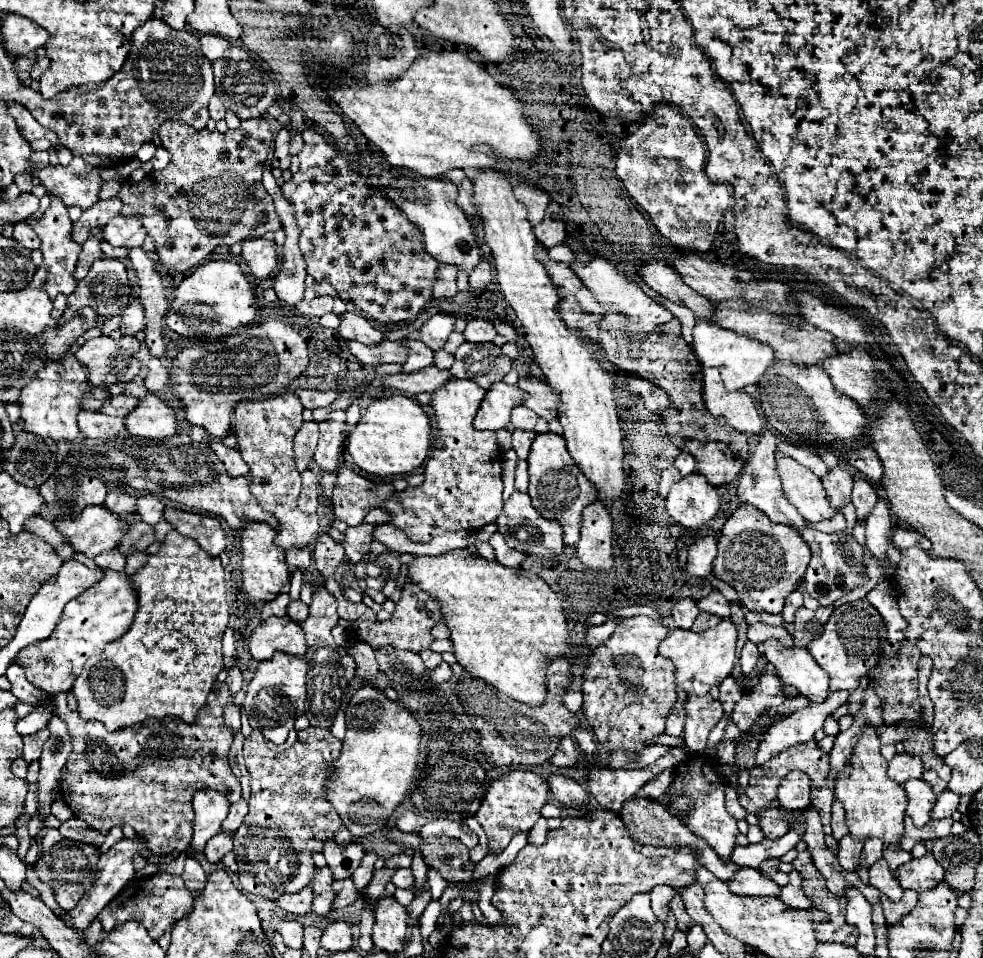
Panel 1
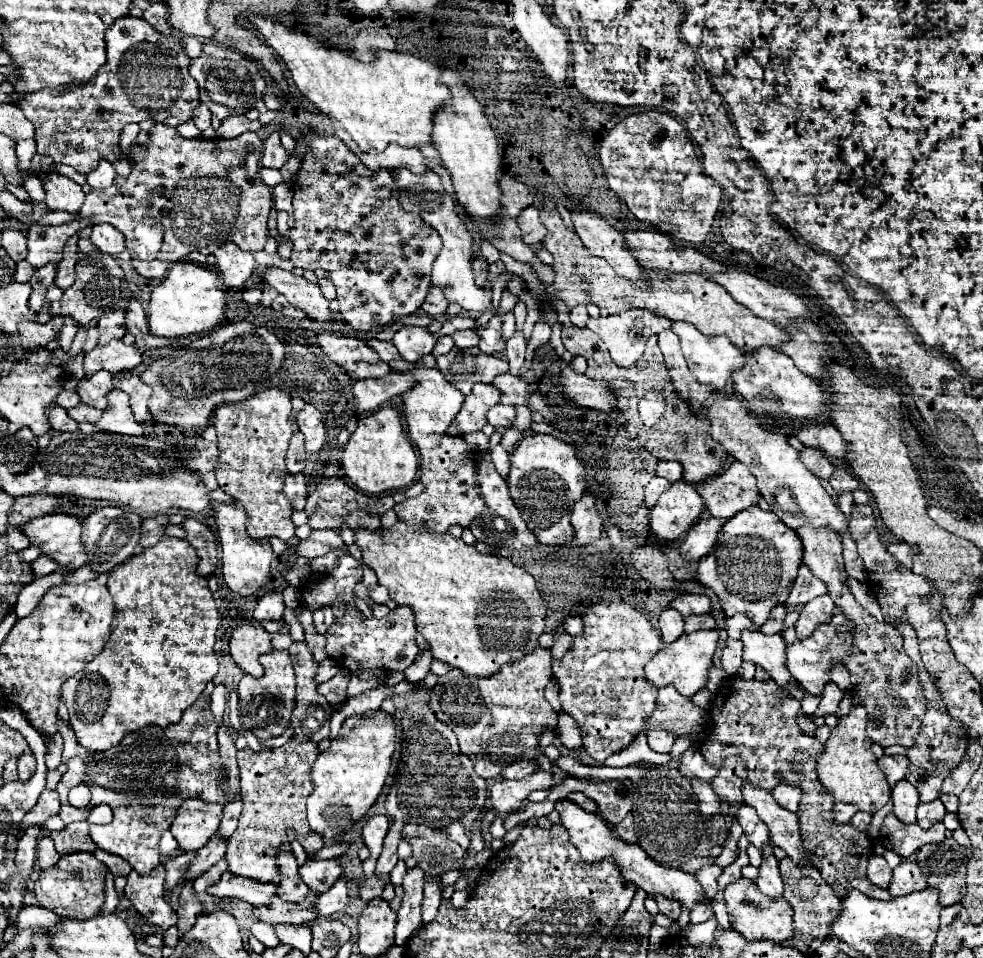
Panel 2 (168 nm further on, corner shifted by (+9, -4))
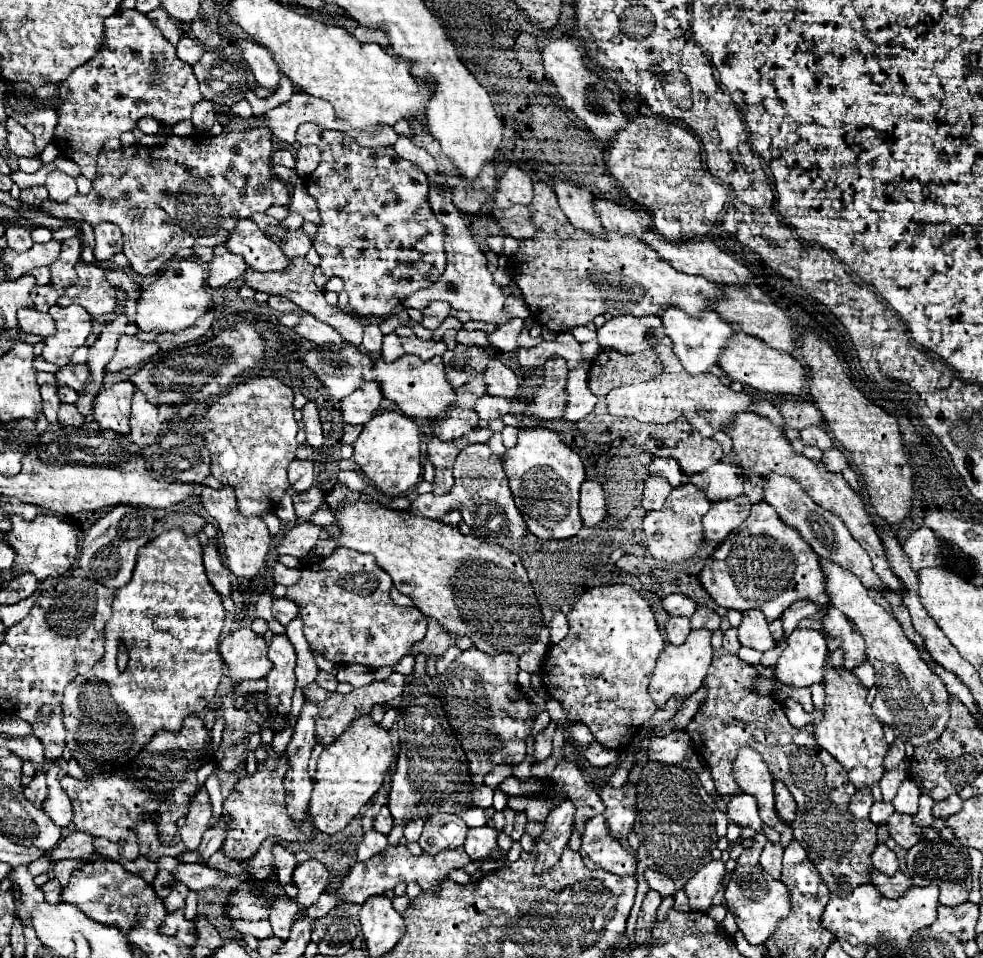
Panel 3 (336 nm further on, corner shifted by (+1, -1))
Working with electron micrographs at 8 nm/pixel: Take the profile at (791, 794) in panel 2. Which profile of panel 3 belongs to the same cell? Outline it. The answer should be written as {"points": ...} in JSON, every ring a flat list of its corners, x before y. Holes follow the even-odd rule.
{"points":[[775,781,775,805,777,805,779,815,783,817,783,821,791,823,795,819,797,803,795,803,793,795,789,793,789,789,783,785,783,781]]}

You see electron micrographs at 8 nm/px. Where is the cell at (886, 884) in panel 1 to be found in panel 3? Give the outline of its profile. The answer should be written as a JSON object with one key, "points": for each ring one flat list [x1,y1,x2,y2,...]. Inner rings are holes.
{"points":[[877,845,877,849,873,851,871,855,873,859,873,867,885,875,895,875,897,869,899,869,899,861,897,861,897,855,893,851,887,849,887,845]]}

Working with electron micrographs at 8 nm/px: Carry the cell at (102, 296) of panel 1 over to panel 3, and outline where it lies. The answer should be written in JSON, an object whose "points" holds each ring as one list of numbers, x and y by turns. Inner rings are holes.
{"points":[[79,261,75,265,77,269,77,283,73,287,69,287,65,291,65,295,81,305,91,317,101,317,101,315,109,315,115,311,117,307,117,287,113,287,107,277,105,277,105,269,97,267,97,265,87,265,83,261]]}

